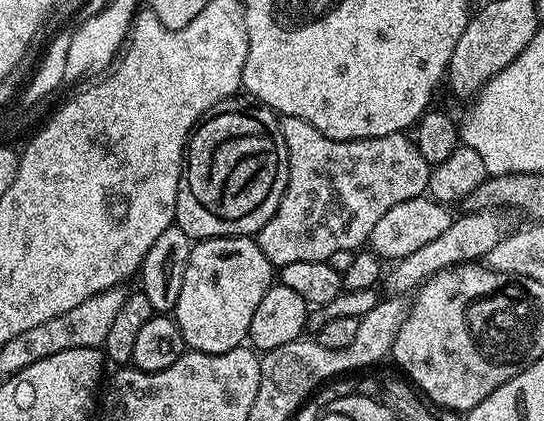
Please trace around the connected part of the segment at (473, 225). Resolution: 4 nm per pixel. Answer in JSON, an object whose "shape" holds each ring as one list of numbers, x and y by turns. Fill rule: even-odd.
{"shape":[[471,211,464,214,462,217,460,215,455,217,450,227,446,228,437,239,430,240,425,247,418,248,406,258,397,259,391,265,393,267,390,272,387,271,384,276,387,295,406,296,410,290,419,289,438,271,487,257,489,250,494,248,507,233,508,227,503,220,505,217,499,211]]}

